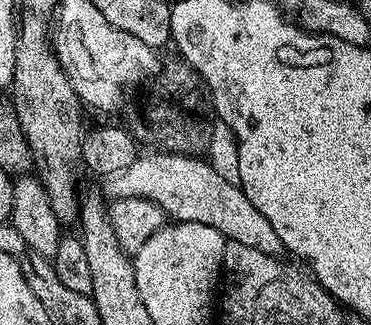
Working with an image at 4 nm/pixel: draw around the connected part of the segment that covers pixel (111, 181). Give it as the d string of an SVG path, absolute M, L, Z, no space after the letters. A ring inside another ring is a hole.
M156 151L139 155L131 163L131 167L123 167L123 171L112 173L104 178L103 193L109 201L119 199L151 199L174 222L203 223L203 227L215 227L228 240L244 243L247 247L255 247L255 251L263 251L263 255L281 257L285 253L283 243L271 223L247 199L247 195L236 180L224 177L219 170L200 156L187 153L171 153Z

